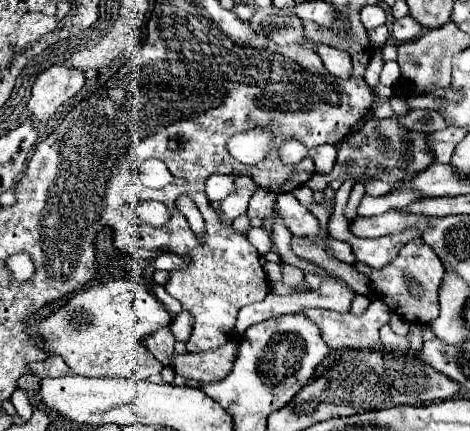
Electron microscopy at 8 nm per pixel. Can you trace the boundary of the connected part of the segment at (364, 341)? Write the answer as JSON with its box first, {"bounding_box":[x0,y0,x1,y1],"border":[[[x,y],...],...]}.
{"bounding_box":[303,300,391,350],"border":[[[381,300],[371,302],[369,308],[367,308],[367,312],[363,312],[361,316],[355,316],[351,312],[341,314],[341,312],[332,310],[313,310],[313,308],[307,308],[303,312],[305,312],[305,316],[309,320],[313,320],[319,326],[323,340],[333,350],[381,350],[379,328],[383,324],[387,324],[389,318],[391,318],[391,310]]]}

